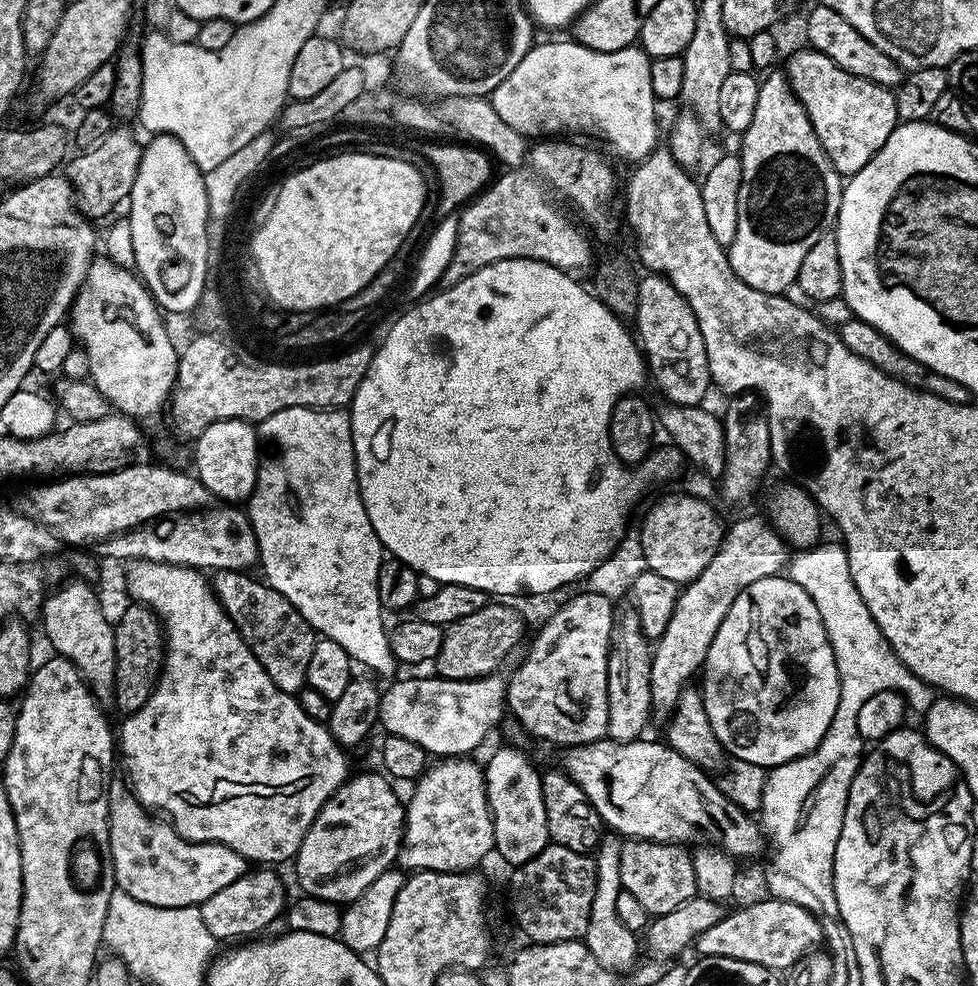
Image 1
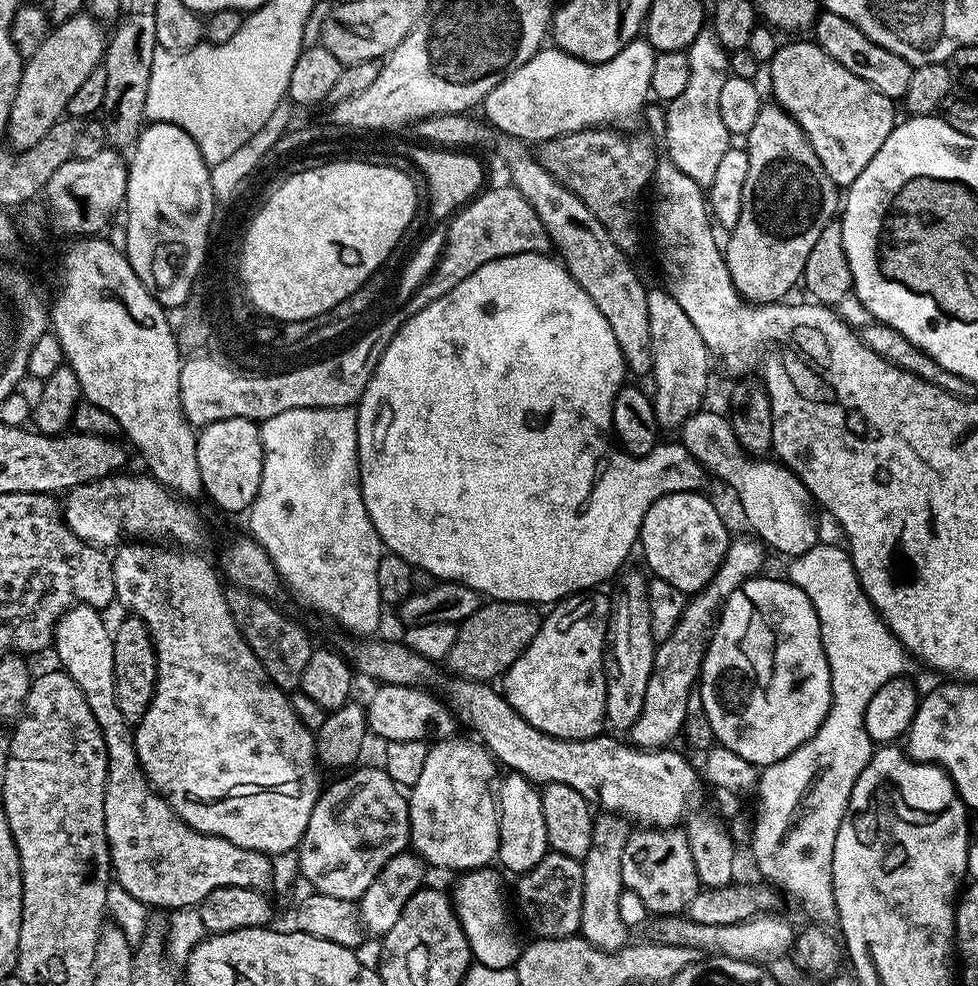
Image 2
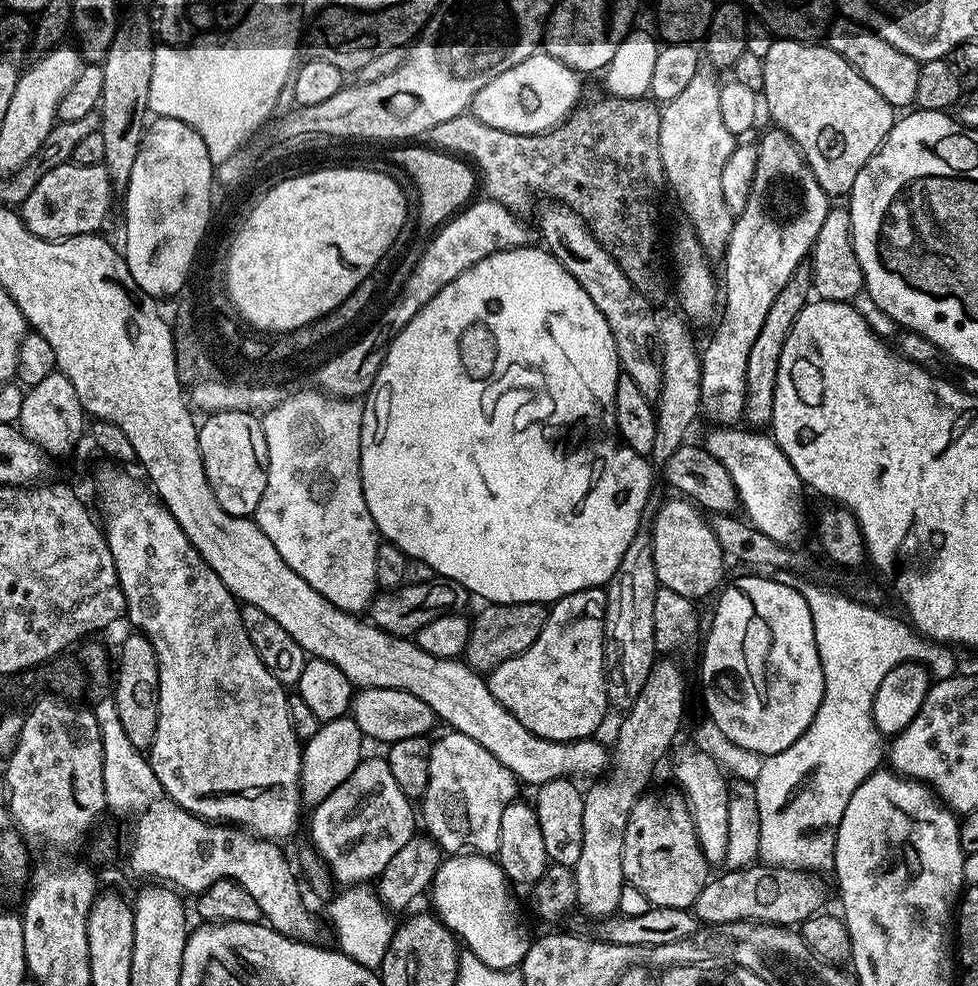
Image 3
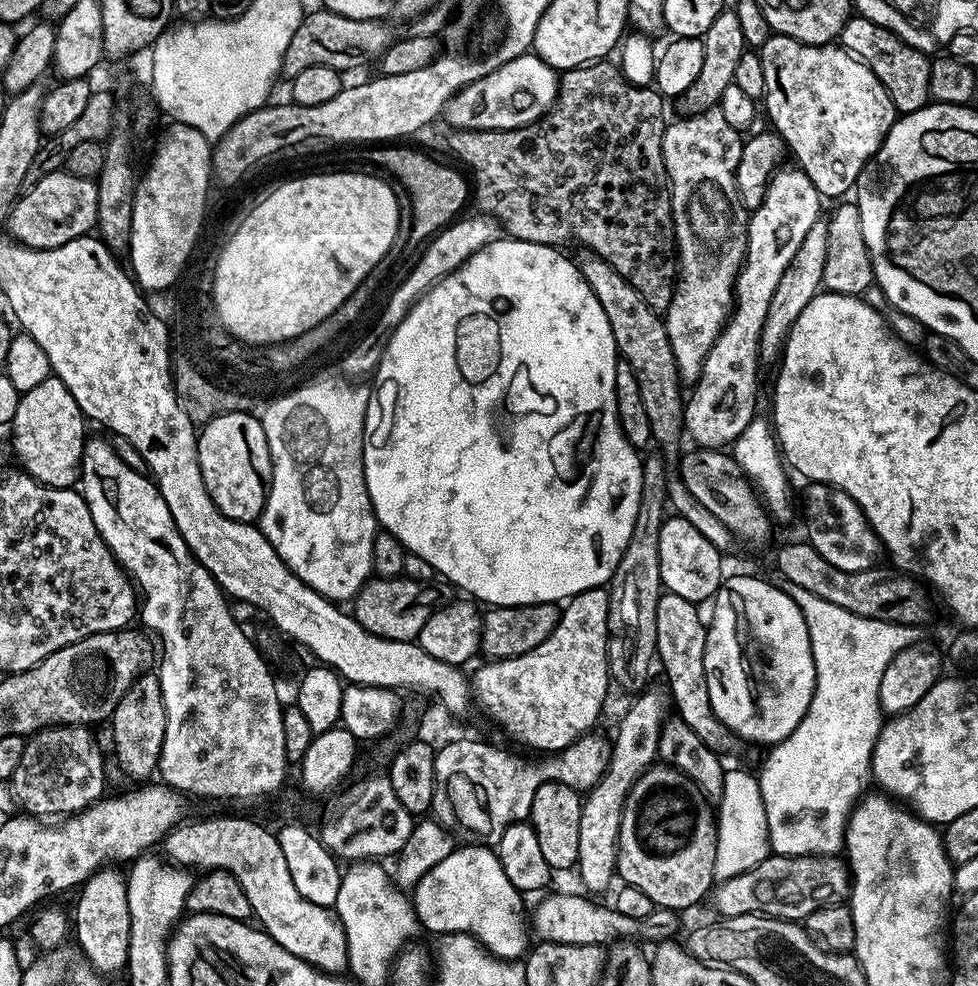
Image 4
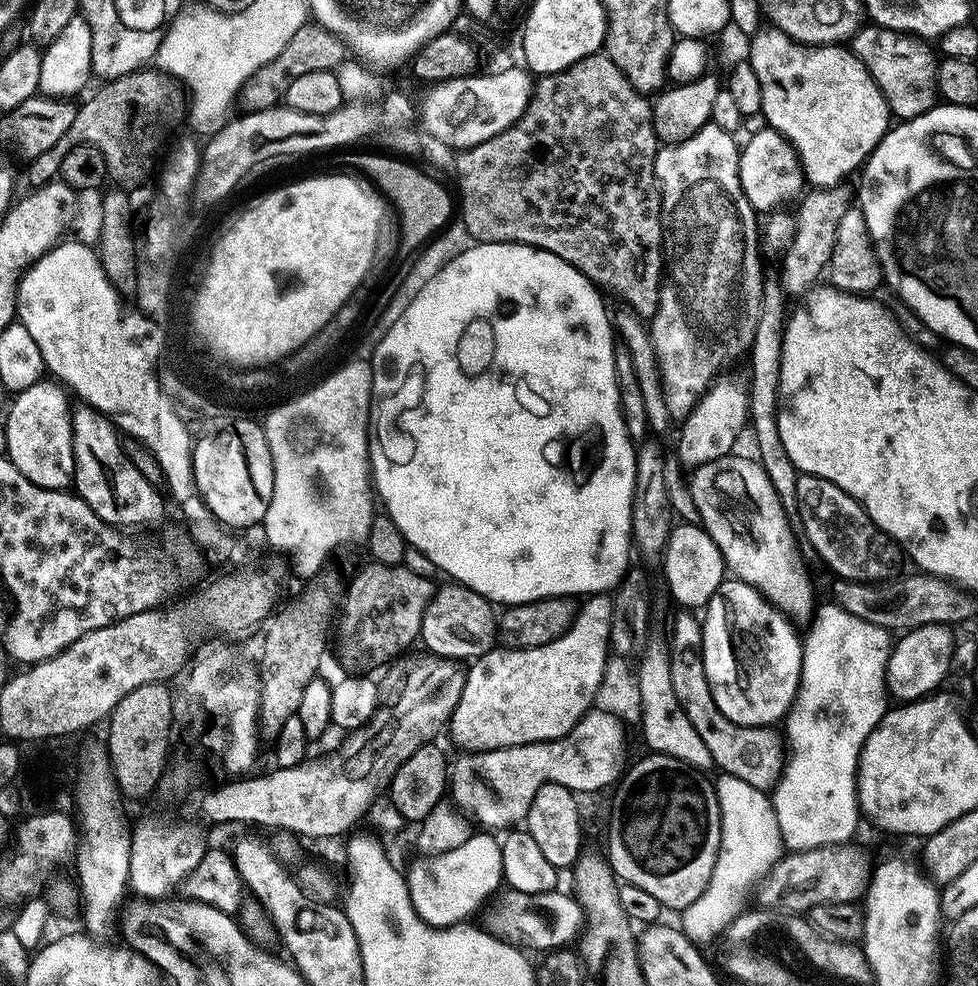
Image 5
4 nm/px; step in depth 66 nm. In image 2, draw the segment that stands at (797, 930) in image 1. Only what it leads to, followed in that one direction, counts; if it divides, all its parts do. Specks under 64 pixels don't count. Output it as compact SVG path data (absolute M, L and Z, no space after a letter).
M684 914L675 916L657 915L647 921L647 939L653 944L690 946L699 949L702 954L729 956L736 961L768 962L773 958L783 957L787 953L784 951L787 948L789 951L794 944L794 927L792 928L791 922L776 915L780 914L751 916L748 920L734 922L730 926L706 926L702 922L694 922L688 919L687 915Z

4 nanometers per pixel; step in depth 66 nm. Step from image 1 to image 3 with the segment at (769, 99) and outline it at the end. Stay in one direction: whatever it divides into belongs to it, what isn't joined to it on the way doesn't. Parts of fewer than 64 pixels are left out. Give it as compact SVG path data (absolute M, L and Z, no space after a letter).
M769 127L769 132L759 137L756 144L758 166L754 170L752 193L744 207L739 209L734 220L732 242L728 245L722 272L722 308L728 313L724 316L724 325L708 340L708 349L703 349L700 358L700 399L701 409L716 419L717 423L730 426L737 423L744 414L746 390L746 362L750 358L750 346L766 322L766 313L774 306L774 298L790 282L790 278L809 259L812 243L826 222L830 207L830 197L814 178L814 170L806 162L800 147L790 139L781 128Z

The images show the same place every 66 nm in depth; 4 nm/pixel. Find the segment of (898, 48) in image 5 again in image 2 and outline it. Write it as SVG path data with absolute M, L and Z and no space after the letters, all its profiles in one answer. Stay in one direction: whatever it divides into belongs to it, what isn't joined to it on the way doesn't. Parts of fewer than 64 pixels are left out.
M821 11L816 17L815 32L814 43L826 54L830 54L830 58L834 58L834 62L846 66L846 70L850 70L850 74L862 74L862 78L866 78L866 82L870 82L870 86L882 90L882 94L886 94L886 98L890 101L907 101L918 67L910 58L898 54L898 50L894 50L878 38L874 38L874 34L870 34L870 30L862 30L862 26L842 18L842 14Z

